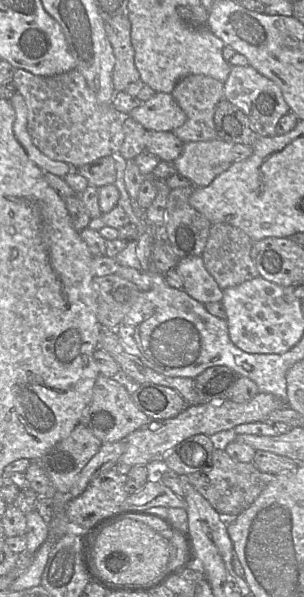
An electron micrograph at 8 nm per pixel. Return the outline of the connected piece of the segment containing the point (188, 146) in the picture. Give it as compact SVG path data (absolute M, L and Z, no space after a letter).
M223 140L186 142L180 156L174 160L177 173L186 177L194 187L206 187L231 166L230 152L235 144Z

